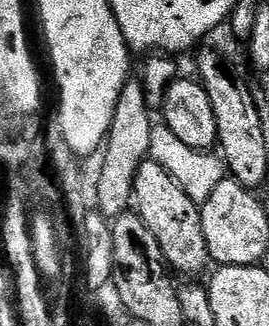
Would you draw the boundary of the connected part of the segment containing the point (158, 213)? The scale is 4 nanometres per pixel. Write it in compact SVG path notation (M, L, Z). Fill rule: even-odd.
M149 158L143 160L134 173L133 211L152 230L152 238L160 242L162 257L175 273L183 272L186 278L194 278L211 263L210 251L204 242L202 214L199 205L183 190L176 178ZM178 271L178 272L177 272Z

